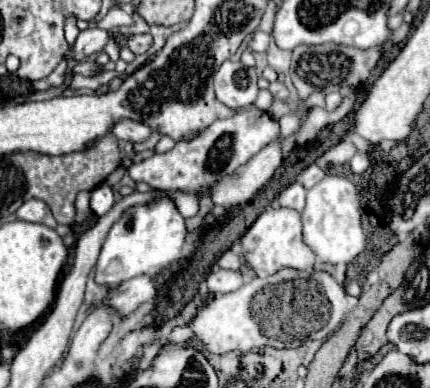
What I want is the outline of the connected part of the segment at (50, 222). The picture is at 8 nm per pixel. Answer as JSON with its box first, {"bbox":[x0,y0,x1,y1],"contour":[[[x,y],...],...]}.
{"bbox":[16,198,56,228],"contour":[[[36,198],[26,200],[26,202],[18,208],[16,216],[18,216],[20,220],[38,222],[38,224],[44,224],[44,226],[48,226],[48,228],[56,228],[56,220],[54,220],[48,204],[42,202],[42,200],[36,200]]]}

